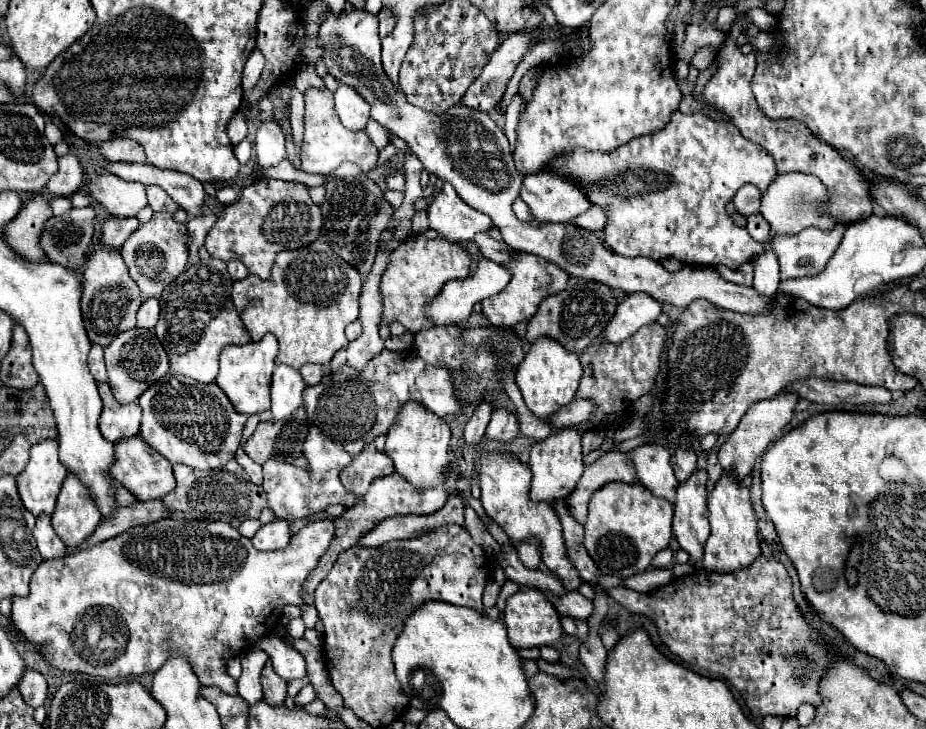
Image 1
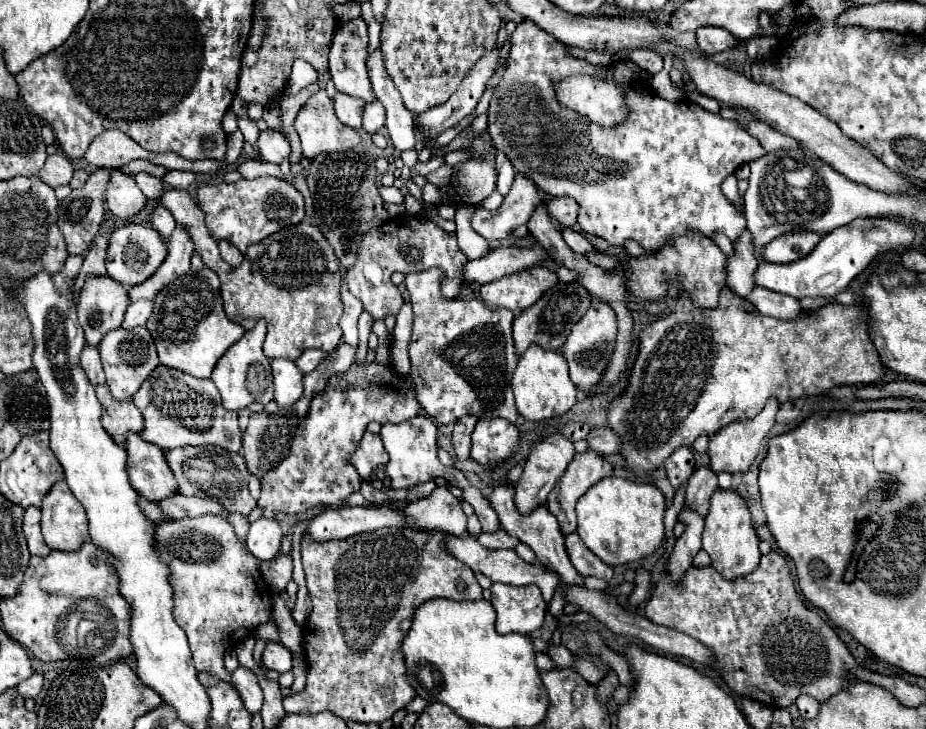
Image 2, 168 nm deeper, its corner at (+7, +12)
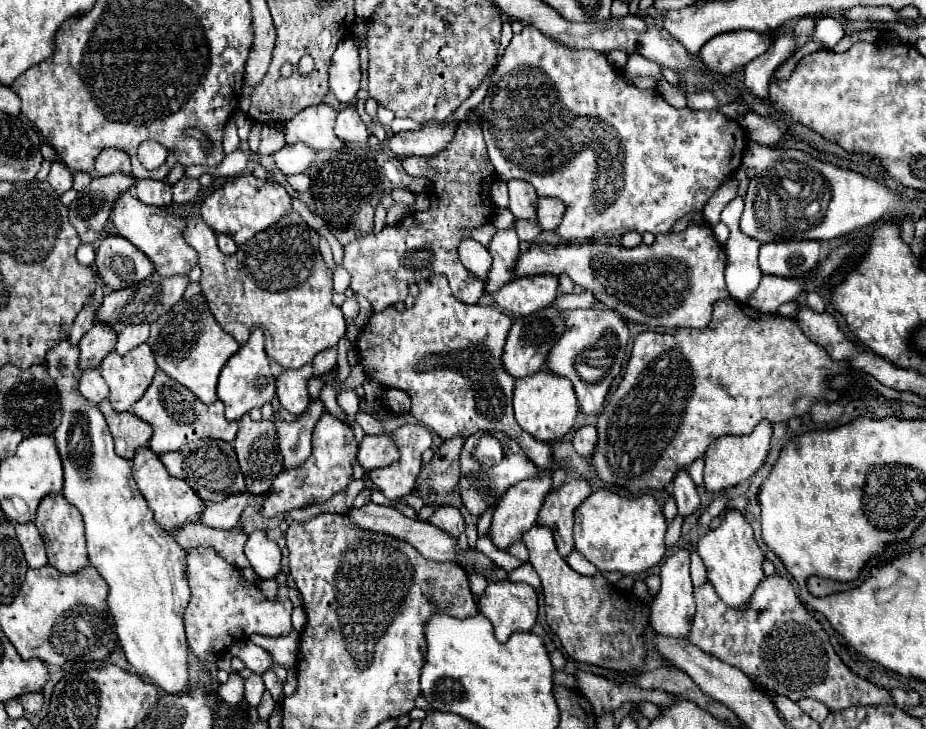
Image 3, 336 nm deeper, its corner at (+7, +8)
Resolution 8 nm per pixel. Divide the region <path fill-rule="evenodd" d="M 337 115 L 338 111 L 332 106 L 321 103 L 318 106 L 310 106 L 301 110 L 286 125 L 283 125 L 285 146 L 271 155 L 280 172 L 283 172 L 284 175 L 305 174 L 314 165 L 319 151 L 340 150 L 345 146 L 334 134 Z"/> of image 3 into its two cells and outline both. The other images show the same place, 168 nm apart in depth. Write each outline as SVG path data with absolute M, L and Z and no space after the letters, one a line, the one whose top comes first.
M328 104L301 110L283 125L285 145L302 142L316 151L340 150L344 145L334 134L338 111Z
M307 144L285 145L284 148L274 152L274 161L280 172L284 175L305 174L314 165L318 151L310 148Z

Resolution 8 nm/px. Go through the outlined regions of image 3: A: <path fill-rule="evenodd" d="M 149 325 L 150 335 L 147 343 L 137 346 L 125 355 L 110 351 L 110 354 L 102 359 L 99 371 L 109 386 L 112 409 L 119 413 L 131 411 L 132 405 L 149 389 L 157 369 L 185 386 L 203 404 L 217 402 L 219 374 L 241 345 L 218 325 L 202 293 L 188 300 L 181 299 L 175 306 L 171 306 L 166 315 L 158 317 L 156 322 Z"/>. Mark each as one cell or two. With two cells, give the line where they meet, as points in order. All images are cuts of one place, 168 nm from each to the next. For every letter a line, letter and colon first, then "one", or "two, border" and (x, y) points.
A: two, border (147, 342), (153, 351), (157, 368)

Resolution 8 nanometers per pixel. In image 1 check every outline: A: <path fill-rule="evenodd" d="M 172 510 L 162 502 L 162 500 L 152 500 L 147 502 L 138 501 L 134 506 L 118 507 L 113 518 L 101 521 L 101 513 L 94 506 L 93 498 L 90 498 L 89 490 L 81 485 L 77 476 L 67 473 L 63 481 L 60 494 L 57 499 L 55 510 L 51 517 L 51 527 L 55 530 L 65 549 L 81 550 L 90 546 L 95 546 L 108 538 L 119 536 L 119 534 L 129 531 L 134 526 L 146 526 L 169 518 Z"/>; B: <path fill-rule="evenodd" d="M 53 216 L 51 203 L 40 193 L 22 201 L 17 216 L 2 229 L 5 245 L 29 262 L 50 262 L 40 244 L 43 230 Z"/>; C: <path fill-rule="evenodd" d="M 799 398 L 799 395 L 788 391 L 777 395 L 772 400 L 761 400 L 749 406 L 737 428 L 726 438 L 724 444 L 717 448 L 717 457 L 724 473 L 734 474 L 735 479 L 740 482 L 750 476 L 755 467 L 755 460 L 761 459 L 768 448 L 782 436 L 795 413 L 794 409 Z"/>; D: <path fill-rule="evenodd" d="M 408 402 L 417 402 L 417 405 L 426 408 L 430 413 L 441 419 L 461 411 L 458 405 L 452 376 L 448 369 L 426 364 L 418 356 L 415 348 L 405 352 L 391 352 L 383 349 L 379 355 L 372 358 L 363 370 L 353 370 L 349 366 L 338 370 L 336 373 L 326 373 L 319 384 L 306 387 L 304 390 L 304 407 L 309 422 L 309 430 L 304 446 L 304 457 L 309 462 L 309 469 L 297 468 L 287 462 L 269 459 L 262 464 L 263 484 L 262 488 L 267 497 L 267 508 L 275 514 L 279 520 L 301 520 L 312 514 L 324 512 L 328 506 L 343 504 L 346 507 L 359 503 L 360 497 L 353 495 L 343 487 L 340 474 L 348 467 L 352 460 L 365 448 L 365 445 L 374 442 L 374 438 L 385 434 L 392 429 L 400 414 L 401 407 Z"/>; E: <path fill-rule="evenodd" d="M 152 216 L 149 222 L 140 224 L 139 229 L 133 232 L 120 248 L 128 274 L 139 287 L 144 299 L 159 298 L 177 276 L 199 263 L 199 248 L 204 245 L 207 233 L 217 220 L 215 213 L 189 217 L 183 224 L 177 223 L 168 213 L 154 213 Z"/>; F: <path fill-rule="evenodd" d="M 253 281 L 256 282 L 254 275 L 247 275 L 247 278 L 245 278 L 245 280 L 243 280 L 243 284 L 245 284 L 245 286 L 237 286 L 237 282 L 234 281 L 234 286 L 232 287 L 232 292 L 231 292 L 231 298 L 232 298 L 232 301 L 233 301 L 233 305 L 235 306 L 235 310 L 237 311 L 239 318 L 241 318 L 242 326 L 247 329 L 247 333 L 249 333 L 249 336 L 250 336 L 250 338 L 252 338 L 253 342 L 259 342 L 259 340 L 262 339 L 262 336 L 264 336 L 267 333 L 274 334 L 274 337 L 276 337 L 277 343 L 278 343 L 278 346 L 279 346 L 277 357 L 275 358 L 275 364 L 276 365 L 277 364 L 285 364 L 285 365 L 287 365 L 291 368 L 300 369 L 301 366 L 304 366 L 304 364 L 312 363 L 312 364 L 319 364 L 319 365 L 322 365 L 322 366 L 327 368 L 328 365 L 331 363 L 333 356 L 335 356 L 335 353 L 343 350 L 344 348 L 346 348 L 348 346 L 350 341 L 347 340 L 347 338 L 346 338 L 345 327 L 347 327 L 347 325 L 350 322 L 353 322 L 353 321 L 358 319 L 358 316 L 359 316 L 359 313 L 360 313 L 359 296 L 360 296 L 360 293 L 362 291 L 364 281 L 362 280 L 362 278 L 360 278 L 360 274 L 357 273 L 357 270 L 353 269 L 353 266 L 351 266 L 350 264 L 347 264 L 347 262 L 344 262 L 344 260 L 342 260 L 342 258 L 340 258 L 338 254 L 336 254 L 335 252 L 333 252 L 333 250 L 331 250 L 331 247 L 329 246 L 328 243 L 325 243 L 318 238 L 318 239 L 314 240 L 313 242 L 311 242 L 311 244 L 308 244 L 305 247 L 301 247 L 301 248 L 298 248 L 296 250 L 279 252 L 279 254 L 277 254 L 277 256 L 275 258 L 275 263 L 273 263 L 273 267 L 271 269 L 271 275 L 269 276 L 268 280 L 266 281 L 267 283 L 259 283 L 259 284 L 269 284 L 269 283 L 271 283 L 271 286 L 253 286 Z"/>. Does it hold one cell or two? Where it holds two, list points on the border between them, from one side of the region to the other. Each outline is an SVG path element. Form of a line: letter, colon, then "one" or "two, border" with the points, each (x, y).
A: two, border (101, 521), (89, 536), (77, 549)
B: one
C: one
D: one
E: two, border (186, 223), (185, 249), (188, 253), (188, 258), (185, 262), (186, 268)
F: one

